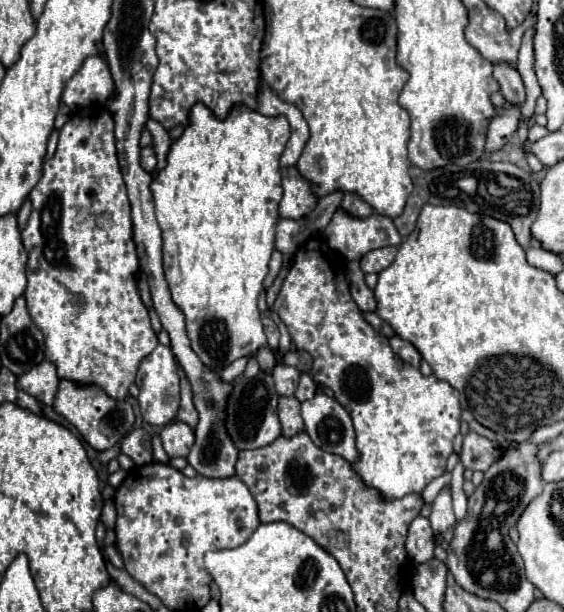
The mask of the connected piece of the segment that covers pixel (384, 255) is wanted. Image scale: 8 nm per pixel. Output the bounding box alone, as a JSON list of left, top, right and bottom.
[360,247,396,273]

